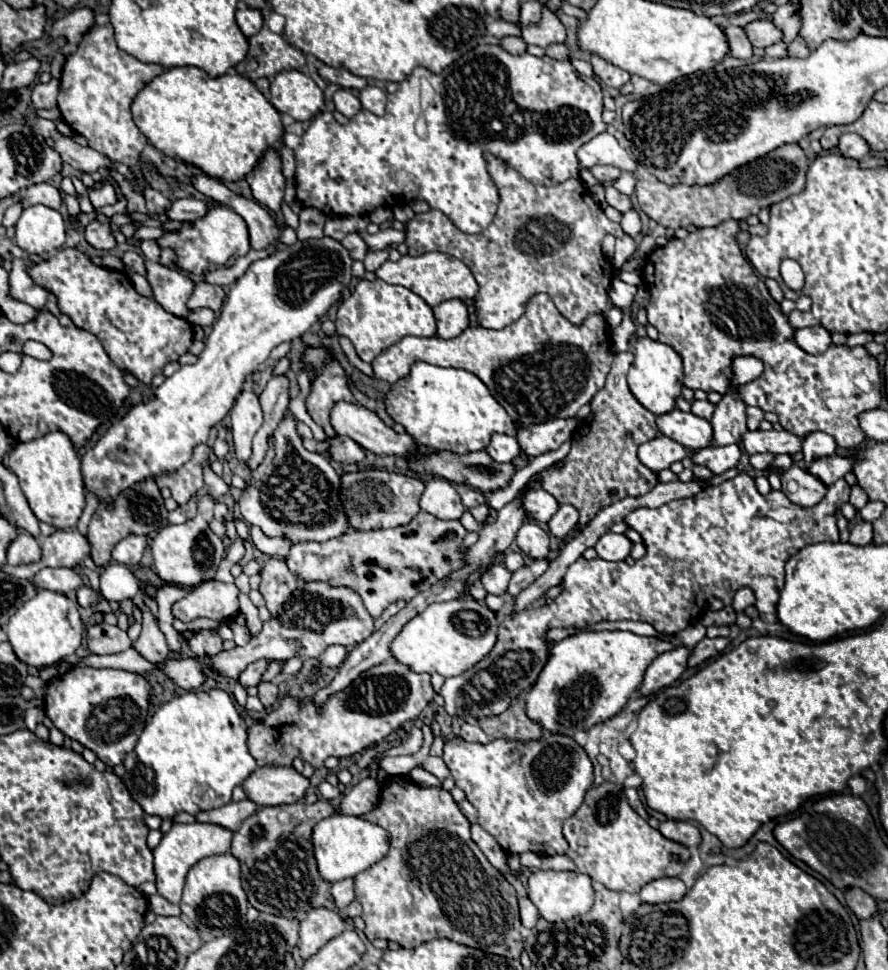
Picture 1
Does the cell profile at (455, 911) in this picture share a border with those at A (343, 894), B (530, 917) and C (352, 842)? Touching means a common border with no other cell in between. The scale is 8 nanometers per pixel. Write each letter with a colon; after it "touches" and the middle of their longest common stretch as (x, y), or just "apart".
A: touches (354, 890)
B: touches (519, 915)
C: touches (388, 843)

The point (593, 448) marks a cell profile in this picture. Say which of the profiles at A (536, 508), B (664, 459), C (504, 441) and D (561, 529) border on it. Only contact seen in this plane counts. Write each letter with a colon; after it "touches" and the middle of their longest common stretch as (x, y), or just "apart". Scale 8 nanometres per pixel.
A: touches (552, 495)
B: touches (640, 460)
C: apart
D: touches (574, 507)

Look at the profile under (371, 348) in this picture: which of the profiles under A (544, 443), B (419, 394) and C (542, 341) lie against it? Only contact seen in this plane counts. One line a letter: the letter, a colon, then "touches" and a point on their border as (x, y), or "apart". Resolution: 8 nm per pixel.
A: apart
B: apart
C: touches (398, 341)

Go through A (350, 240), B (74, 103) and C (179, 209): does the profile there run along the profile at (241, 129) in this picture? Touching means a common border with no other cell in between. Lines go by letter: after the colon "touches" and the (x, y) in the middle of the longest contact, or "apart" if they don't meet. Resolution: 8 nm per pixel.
A: apart
B: touches (132, 101)
C: apart

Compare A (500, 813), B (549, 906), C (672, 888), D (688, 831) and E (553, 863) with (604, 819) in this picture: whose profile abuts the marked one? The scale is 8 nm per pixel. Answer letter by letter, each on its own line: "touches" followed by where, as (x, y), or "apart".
A: touches (569, 817)
B: touches (587, 874)
C: touches (656, 878)
D: touches (672, 839)
E: touches (572, 861)

